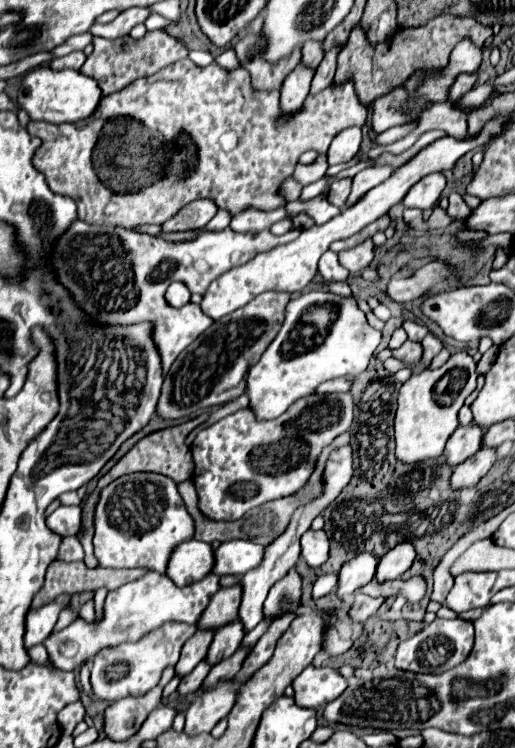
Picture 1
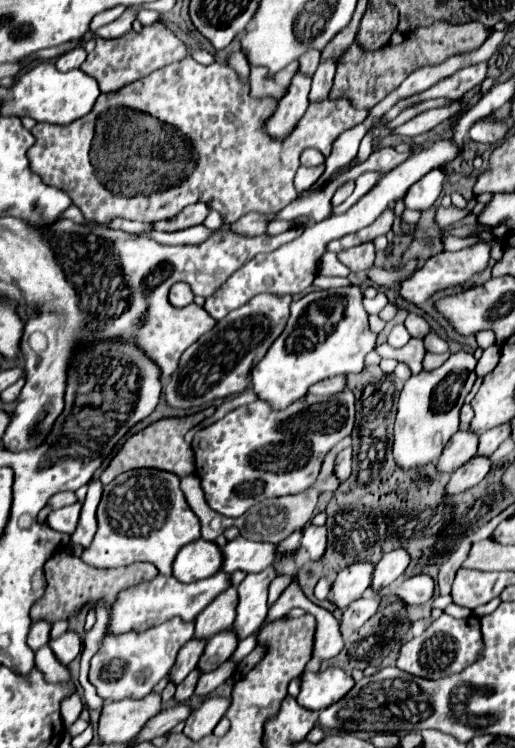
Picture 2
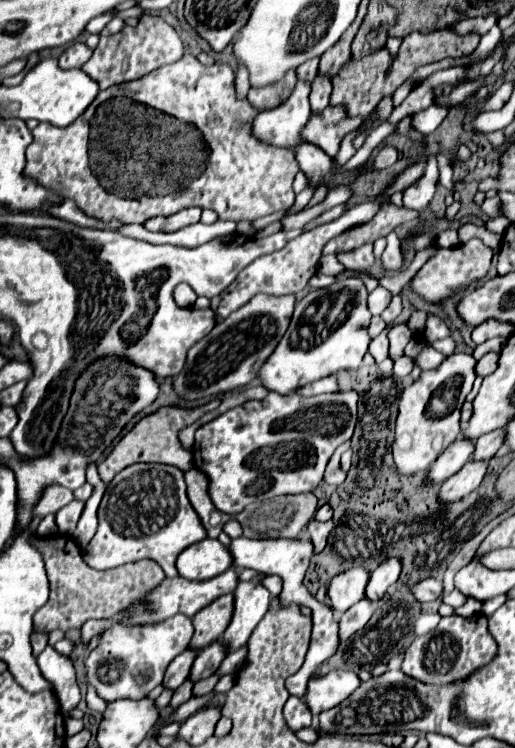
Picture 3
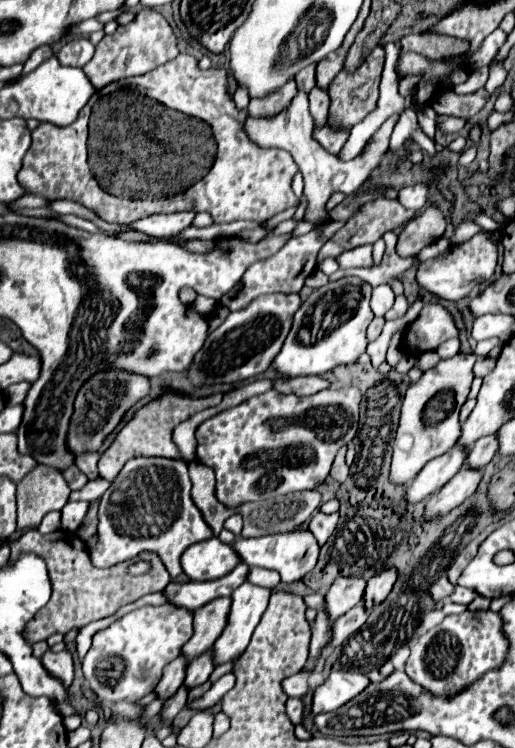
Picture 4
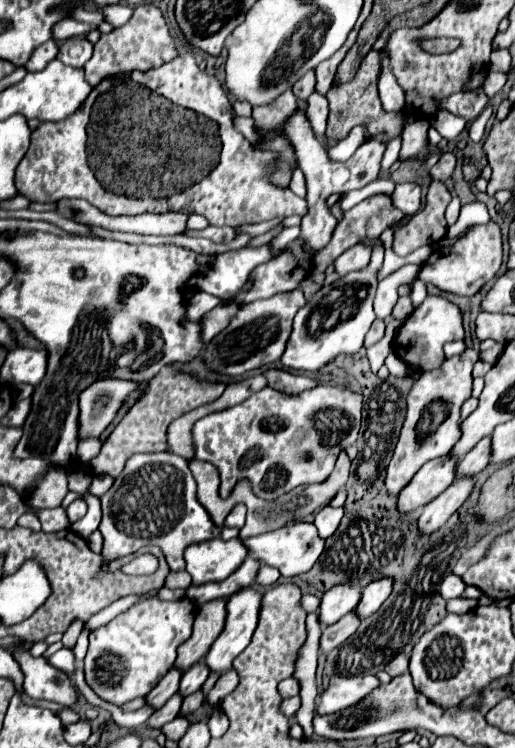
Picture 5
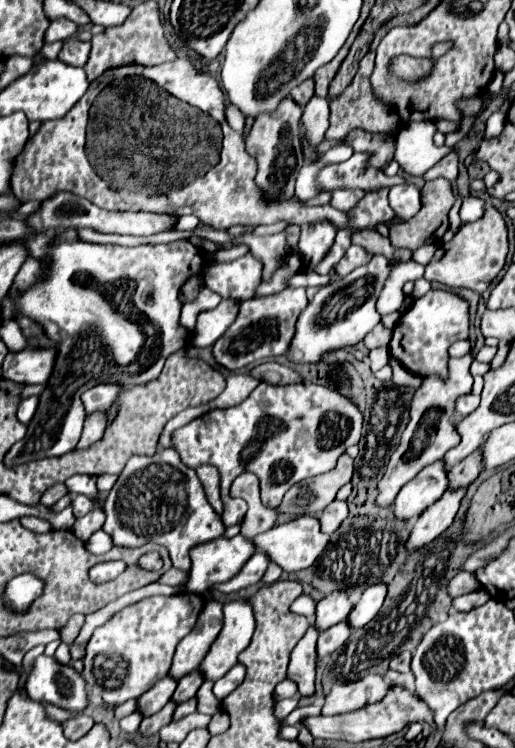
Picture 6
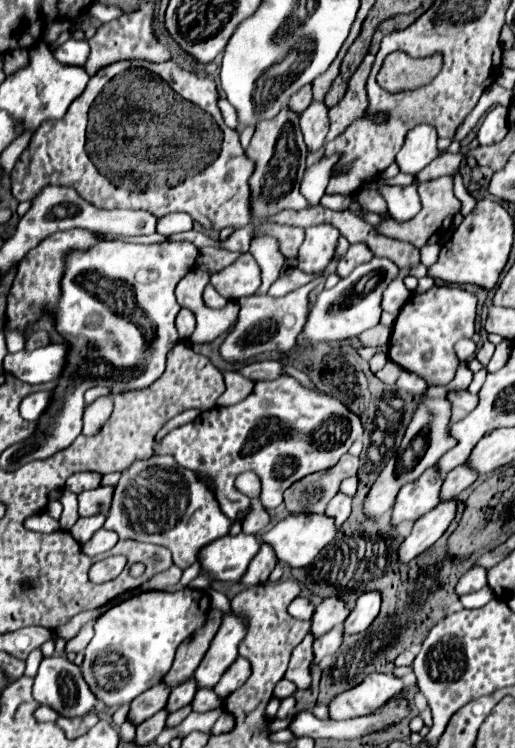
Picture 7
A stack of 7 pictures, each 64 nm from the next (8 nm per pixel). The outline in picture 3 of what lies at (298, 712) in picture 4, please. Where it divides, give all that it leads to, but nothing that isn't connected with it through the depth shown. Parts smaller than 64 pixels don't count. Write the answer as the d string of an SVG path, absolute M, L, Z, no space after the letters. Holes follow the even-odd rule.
M290 696L286 706L284 706L284 718L288 722L288 726L296 732L300 728L306 728L310 726L312 722L312 714L310 714L310 708L304 704L302 698L296 698L296 696Z

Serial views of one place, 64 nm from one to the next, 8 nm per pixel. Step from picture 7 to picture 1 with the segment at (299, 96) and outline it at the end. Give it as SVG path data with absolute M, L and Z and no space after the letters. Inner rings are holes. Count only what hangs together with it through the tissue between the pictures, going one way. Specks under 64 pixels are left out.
M318 42L304 44L304 48L302 48L302 62L304 64L308 64L310 68L318 68L322 56L324 56L324 52L322 52L322 46Z

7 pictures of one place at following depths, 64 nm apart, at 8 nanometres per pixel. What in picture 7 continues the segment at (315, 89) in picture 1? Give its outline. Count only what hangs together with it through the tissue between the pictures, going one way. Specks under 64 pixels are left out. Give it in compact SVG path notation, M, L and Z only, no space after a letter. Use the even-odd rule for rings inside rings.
M312 102L300 116L300 130L310 152L322 148L328 134L328 108L322 102Z

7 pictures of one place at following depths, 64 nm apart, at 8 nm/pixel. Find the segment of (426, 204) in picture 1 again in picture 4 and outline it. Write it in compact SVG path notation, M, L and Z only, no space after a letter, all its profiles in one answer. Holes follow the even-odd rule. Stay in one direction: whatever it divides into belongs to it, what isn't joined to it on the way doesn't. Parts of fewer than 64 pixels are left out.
M406 109L400 114L390 137L390 151L397 151L408 138L412 138L429 156L435 154L435 144L419 127L417 114L413 109ZM424 184L406 186L398 192L398 202L408 210L420 210L426 204L426 194L428 194L428 188Z

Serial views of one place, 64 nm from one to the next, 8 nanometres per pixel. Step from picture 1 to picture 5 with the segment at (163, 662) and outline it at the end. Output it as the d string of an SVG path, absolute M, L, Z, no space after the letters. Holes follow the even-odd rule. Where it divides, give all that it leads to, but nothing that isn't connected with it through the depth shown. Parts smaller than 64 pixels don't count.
M148 598L116 616L104 628L90 632L90 646L84 658L88 686L96 696L116 706L138 696L146 696L158 684L160 676L172 668L176 648L192 634L194 616L196 604L188 604L184 598L172 602Z

